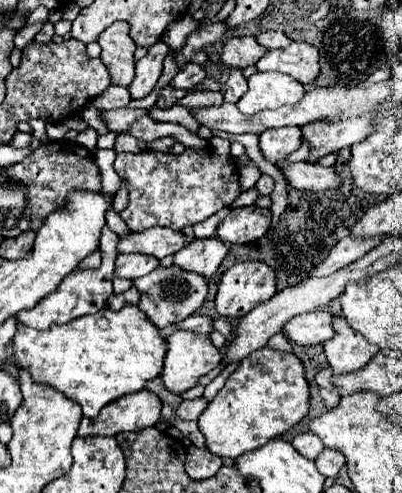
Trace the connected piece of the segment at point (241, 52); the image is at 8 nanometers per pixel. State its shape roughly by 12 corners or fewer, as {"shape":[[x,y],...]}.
{"shape":[[253,36],[231,38],[221,62],[235,68],[257,64],[269,50]]}

